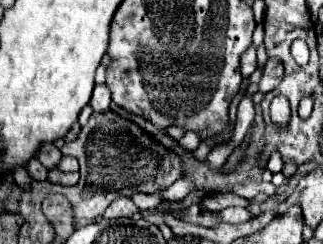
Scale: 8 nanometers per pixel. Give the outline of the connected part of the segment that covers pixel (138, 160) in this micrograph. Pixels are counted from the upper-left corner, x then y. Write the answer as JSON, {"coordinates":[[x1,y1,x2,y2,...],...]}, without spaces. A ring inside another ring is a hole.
{"coordinates":[[94,114,88,124,82,128,80,136,74,142,64,144,62,154,74,156,80,162,80,182,70,188,40,186,38,192,22,192,20,210,26,220,44,220,40,212,40,202,46,194,64,194,74,208,74,218,94,220,104,214,104,210,118,196,132,196,136,192,156,192,160,188,168,188,182,174,180,156,168,152,160,144,152,142,134,122,114,114]]}

